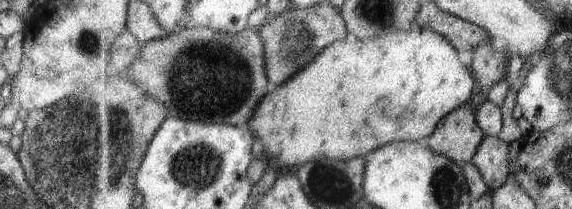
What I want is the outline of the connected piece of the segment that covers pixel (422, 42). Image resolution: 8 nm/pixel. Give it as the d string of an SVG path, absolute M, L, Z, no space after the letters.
M398 31L368 41L336 40L320 57L292 81L273 86L256 108L248 126L264 147L270 165L302 167L322 157L350 161L364 157L390 141L418 142L432 135L448 114L470 101L474 93L474 75L458 59L458 50L438 32Z

